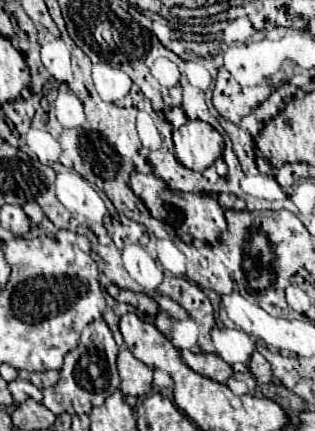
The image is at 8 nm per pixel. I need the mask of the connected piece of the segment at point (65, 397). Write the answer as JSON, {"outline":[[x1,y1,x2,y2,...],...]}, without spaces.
{"outline":[[98,319,98,321,88,323,80,335,78,347,64,357,64,365,60,369,58,383,42,391,44,393,42,403,56,415,60,415,62,411,72,413,74,411,72,399,88,399,90,405,96,405,96,403,102,405,104,403,102,395,108,395,108,393,104,393,104,391,108,391,104,387,112,387,116,391,120,385,120,375,116,371,116,355,118,355,118,345,116,345,112,329,106,325,106,321]]}

